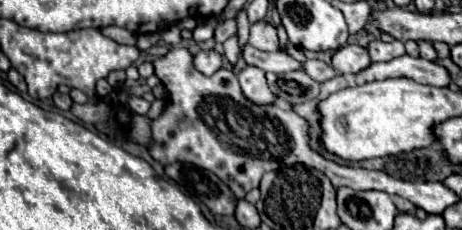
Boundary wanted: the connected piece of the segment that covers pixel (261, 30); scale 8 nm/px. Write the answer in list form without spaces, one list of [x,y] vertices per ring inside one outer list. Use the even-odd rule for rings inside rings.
[[[258,21],[250,27],[250,39],[248,43],[260,51],[276,51],[278,49],[278,35],[276,35],[276,27],[266,23],[266,21]]]

